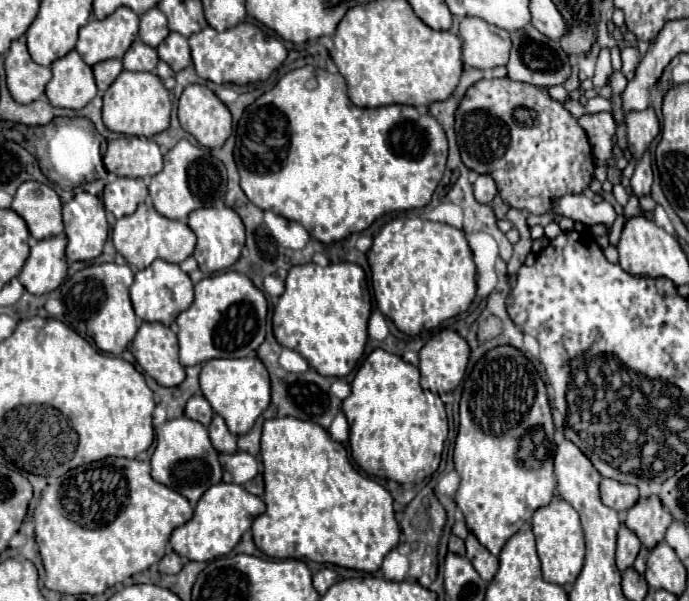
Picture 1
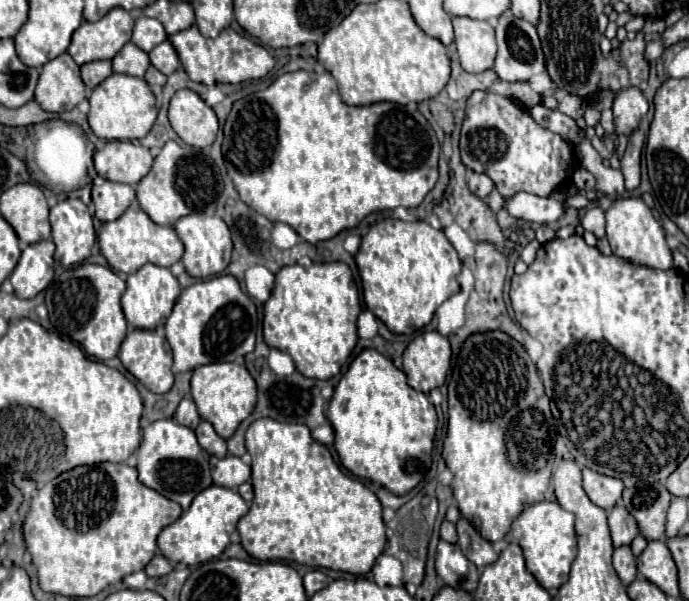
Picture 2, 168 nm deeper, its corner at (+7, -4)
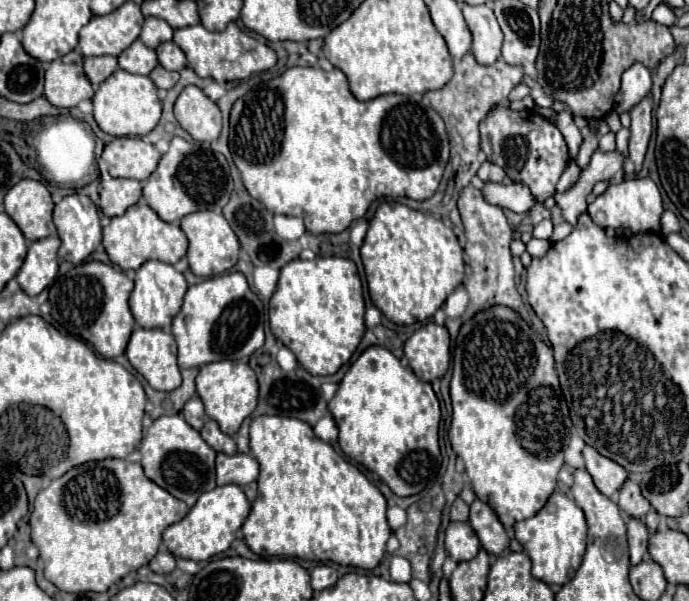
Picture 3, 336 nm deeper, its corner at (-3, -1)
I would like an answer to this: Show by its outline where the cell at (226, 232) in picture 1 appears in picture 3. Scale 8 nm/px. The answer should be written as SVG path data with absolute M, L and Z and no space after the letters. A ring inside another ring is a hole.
M196 211L190 213L182 219L182 231L186 233L190 247L188 247L188 261L190 261L190 269L194 275L198 277L212 277L212 275L220 275L228 269L232 269L238 261L238 253L240 253L240 243L238 237L234 235L232 227L226 223L224 215L218 215L214 211Z

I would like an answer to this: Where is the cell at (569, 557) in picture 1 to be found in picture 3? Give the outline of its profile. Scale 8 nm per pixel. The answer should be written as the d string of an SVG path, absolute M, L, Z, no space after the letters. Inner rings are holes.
M560 491L552 493L534 517L514 525L514 533L532 559L532 575L536 579L548 585L564 585L576 575L586 551L586 519L582 509L568 495Z

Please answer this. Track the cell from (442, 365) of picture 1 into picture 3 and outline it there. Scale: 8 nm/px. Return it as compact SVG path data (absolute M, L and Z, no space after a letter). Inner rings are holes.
M428 323L428 325L420 327L404 343L404 355L408 357L410 367L418 379L422 379L426 383L432 383L434 379L442 379L450 367L450 333L448 333L448 329L442 325L436 325L436 323Z

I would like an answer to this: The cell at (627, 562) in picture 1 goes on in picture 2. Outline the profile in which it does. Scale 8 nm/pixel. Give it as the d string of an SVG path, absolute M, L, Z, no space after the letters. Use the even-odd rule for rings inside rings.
M616 504L612 508L612 512L608 514L608 524L610 524L614 546L632 544L632 540L638 534L638 524L636 524L634 516L626 510L624 504Z

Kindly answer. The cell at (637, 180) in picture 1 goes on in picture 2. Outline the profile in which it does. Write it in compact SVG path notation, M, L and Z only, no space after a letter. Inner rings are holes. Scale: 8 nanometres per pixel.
M636 128L630 136L628 136L628 148L620 160L622 164L622 174L626 180L626 190L632 192L634 188L638 188L640 184L640 154L642 154L642 144L644 144L644 132L640 128Z

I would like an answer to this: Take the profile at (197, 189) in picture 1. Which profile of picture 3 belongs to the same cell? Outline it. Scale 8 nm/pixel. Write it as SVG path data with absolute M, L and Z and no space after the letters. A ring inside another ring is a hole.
M174 137L168 153L162 155L156 171L144 183L144 199L166 223L178 223L184 215L210 209L222 213L232 193L230 171L220 167L216 157L198 143L188 143L182 137Z

